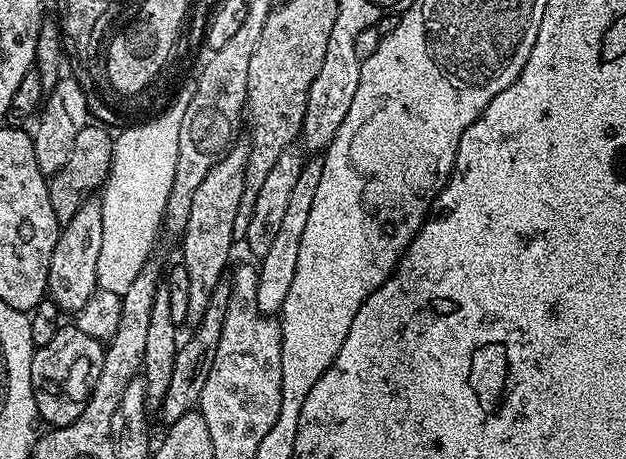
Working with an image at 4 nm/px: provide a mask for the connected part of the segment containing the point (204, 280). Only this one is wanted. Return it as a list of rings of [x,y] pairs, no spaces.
[[[235,145],[227,151],[225,157],[212,165],[208,177],[196,188],[192,196],[192,209],[188,212],[186,232],[180,237],[182,259],[180,266],[188,269],[188,313],[186,323],[193,325],[204,317],[208,301],[212,301],[212,289],[223,282],[222,275],[231,266],[230,250],[236,246],[232,225],[236,221],[236,209],[240,209],[240,197],[244,193],[244,169],[249,146]]]

